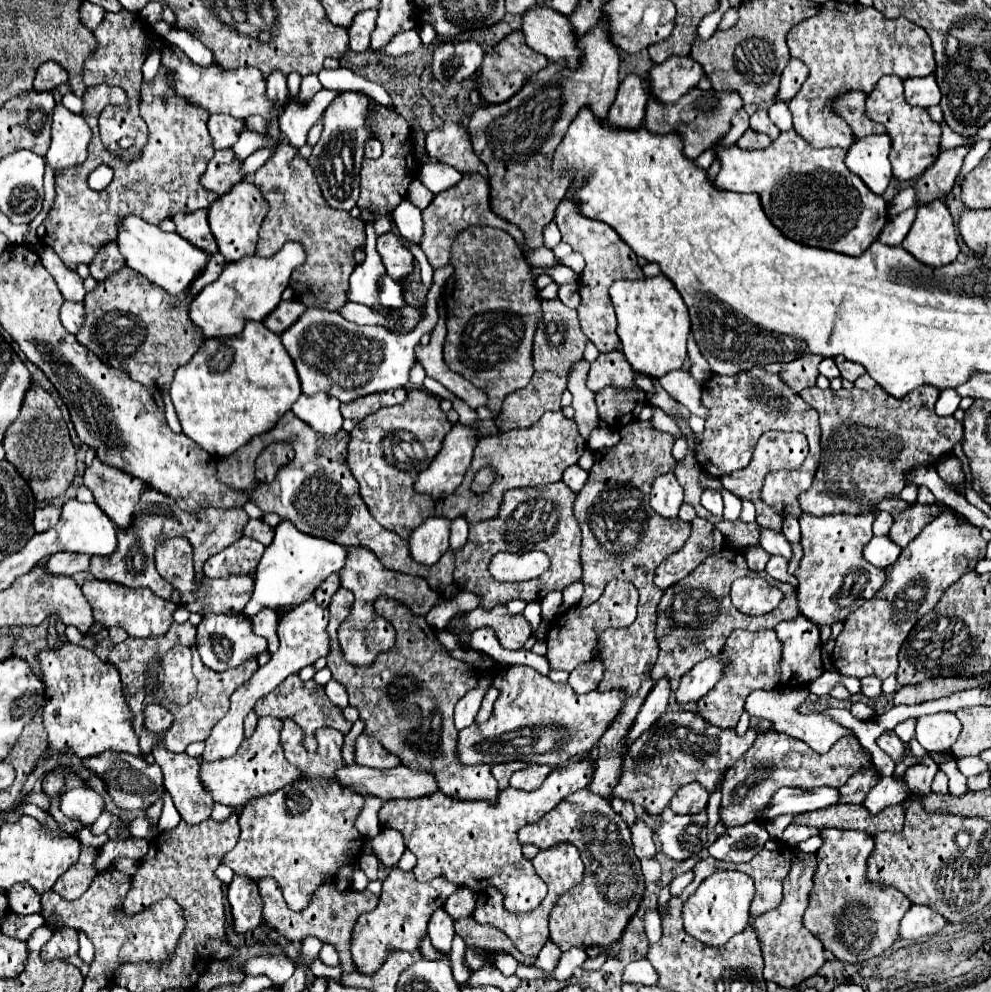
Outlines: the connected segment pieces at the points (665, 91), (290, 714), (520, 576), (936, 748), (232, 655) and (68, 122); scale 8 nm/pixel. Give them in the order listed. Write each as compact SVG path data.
M670 57L650 69L648 85L654 99L670 105L694 89L702 77L704 69L692 57Z
M290 675L288 679L284 679L284 683L280 683L280 687L276 687L276 691L264 695L264 699L260 699L260 703L256 703L254 711L258 717L272 715L278 719L292 719L304 729L306 735L312 735L312 729L320 729L320 727L332 727L332 729L338 729L342 735L348 735L348 731L352 727L352 723L342 717L342 709L336 707L326 697L322 685L318 685L314 679L304 683L304 681L300 681L298 675Z
M544 551L496 553L490 561L490 573L498 581L528 581L548 571L550 559Z
M954 713L924 715L916 721L916 739L928 753L950 751L960 731L962 725Z
M216 613L204 615L202 623L198 625L196 635L198 635L196 645L198 645L198 653L202 657L202 663L208 665L212 671L226 671L226 669L236 667L266 651L266 639L256 637L252 633L250 619L246 619L242 615L216 615Z
M64 105L54 107L52 115L52 143L46 155L54 171L84 163L92 131L82 115L70 113Z

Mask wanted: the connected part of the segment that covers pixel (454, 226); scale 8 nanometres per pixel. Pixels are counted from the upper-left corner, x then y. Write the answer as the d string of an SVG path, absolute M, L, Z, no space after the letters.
M462 173L462 181L456 183L454 187L446 189L444 193L438 193L434 197L434 201L430 203L430 207L422 213L424 217L424 237L422 237L422 251L426 253L428 263L432 265L432 269L440 269L446 267L450 263L450 249L452 249L452 241L456 239L456 235L460 231L464 231L470 225L488 225L488 227L498 227L508 231L516 243L524 249L524 235L520 233L520 229L516 229L514 225L506 223L504 219L496 217L488 205L490 199L490 187L486 177L482 177L480 173Z

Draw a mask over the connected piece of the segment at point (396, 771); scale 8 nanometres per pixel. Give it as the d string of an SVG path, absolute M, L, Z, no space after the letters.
M344 765L342 769L338 769L334 773L334 779L342 785L348 787L350 791L356 791L358 795L374 795L380 797L382 801L390 801L390 799L418 799L424 795L430 795L434 791L438 791L436 779L432 773L428 771L412 771L404 765L398 765L394 769L388 771L380 771L380 769L368 769L368 767L360 767L360 765Z

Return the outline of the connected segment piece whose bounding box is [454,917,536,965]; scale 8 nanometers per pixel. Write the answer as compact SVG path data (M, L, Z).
M462 917L454 921L454 933L460 935L468 947L480 947L480 949L490 949L490 951L506 951L510 953L518 963L534 963L536 957L524 957L512 947L508 937L500 933L496 927L488 925L478 925L474 923L472 917Z

